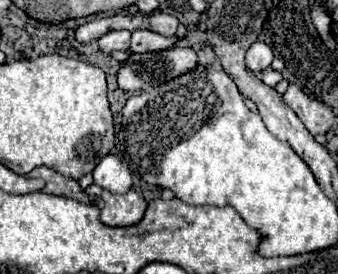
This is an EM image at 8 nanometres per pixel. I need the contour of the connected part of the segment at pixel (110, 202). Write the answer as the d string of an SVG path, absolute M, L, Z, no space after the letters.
M90 185L86 189L88 195L98 195L104 199L104 209L100 211L100 221L108 227L126 227L136 225L146 211L146 201L136 191L128 191L124 195L110 193L98 185Z

